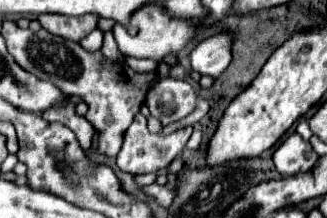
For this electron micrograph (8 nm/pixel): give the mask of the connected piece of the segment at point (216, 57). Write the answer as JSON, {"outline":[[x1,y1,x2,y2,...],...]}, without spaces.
{"outline":[[226,31,198,43,196,49,190,53,192,71,218,79,222,75,222,71,230,65,230,59,232,59,230,43,232,43,232,39]]}

